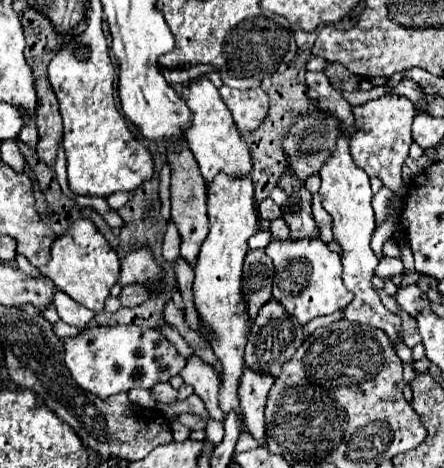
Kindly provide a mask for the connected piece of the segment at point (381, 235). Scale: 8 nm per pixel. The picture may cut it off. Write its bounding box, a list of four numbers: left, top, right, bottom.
[372,221,396,257]

